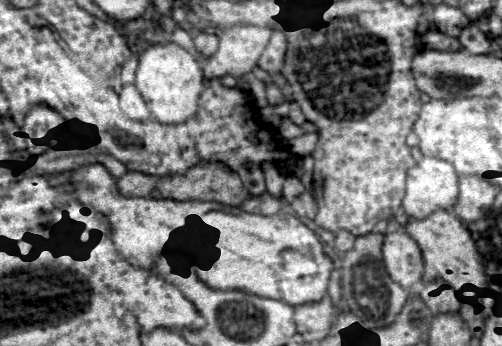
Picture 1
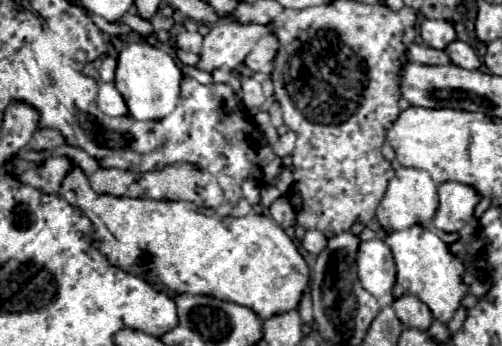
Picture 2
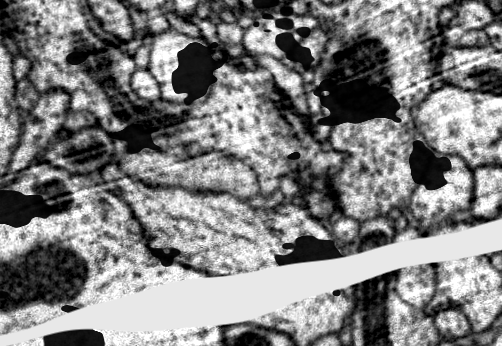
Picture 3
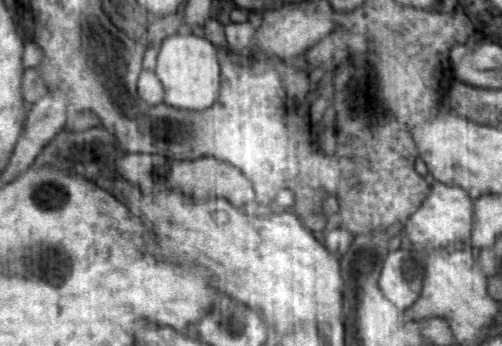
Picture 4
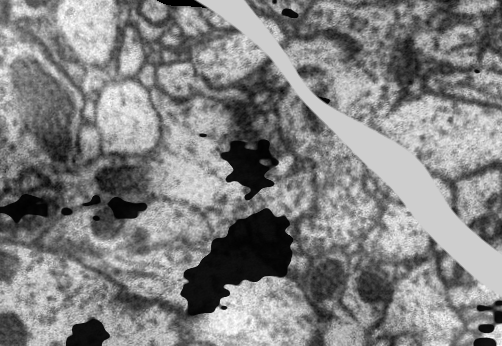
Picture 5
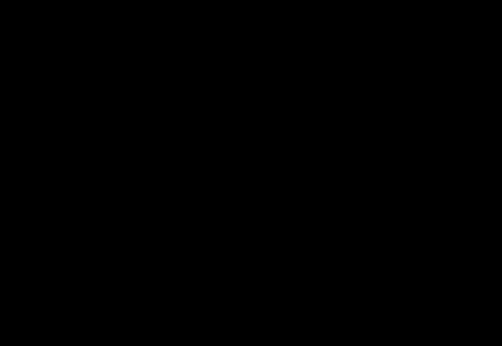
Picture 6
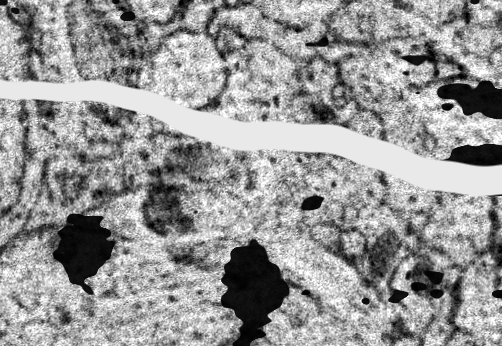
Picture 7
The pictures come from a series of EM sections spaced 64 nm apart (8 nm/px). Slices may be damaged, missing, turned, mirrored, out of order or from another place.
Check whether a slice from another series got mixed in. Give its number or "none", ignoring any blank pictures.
none

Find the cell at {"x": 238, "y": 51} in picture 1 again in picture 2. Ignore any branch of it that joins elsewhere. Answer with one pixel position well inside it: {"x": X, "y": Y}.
{"x": 228, "y": 44}

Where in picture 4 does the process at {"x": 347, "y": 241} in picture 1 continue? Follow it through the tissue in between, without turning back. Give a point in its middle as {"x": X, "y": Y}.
{"x": 340, "y": 240}

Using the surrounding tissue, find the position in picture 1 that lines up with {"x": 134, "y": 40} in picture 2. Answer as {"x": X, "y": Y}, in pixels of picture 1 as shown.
{"x": 152, "y": 43}

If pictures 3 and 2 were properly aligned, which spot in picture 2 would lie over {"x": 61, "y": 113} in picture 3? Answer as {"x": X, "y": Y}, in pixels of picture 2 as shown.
{"x": 28, "y": 134}

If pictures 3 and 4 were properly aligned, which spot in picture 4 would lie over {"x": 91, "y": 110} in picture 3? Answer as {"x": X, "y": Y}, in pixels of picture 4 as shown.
{"x": 95, "y": 109}

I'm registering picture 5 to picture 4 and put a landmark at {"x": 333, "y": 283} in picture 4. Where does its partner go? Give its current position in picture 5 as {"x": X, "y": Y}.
{"x": 298, "y": 308}

